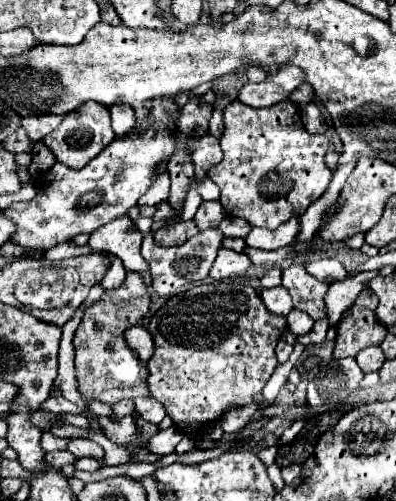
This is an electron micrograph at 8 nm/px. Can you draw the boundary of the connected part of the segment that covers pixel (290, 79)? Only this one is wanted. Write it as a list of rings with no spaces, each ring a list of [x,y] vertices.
[[[281,65],[279,73],[267,75],[261,83],[243,85],[239,99],[255,109],[271,107],[277,101],[287,99],[301,83],[305,83],[305,73],[301,73],[301,69],[293,65]]]

